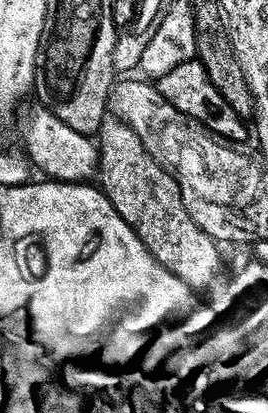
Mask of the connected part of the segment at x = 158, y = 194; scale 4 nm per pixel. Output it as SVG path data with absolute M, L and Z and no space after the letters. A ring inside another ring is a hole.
M107 114L103 119L96 133L96 142L98 144L96 179L108 201L112 201L112 209L116 209L116 213L120 213L124 221L128 221L136 237L140 237L140 241L157 263L164 265L176 277L180 277L180 281L184 281L191 291L201 293L203 296L206 294L210 298L208 306L211 311L221 313L228 310L234 303L234 295L229 291L230 283L226 280L225 269L222 268L222 255L218 252L219 244L208 233L204 233L204 229L200 229L196 221L192 221L188 209L184 209L173 175L153 159L148 149L144 149L140 137L136 137L136 133L126 124L126 120L119 119L117 114Z

